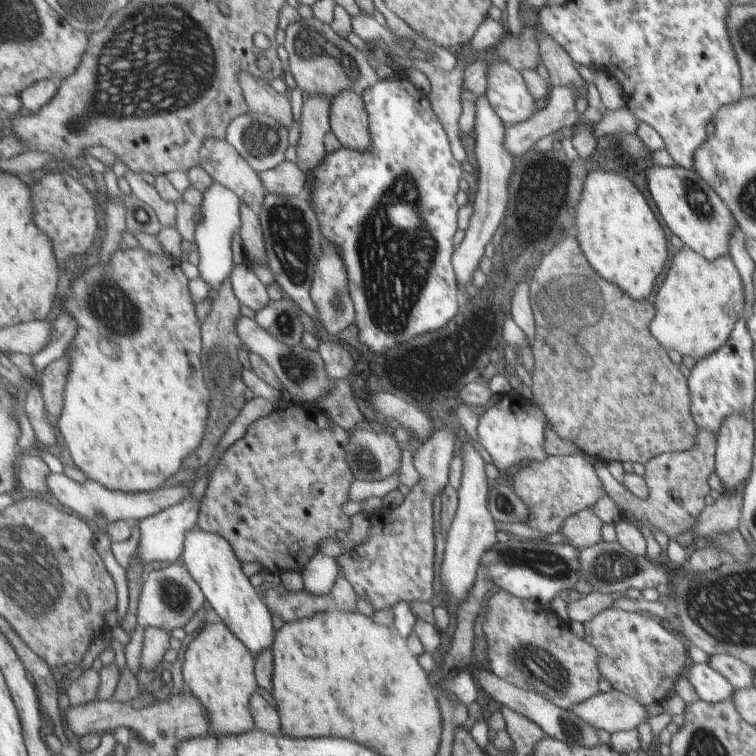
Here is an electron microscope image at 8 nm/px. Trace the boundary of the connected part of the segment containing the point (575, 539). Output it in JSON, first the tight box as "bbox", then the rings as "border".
{"bbox":[559,507,603,551],"border":[[[588,507],[569,516],[561,524],[559,532],[565,540],[564,545],[571,546],[576,551],[600,542],[601,526],[603,522]]]}

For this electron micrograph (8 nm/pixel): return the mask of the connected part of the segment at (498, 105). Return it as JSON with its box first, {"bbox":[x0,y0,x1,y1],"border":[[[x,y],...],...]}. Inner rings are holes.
{"bbox":[483,64,533,126],"border":[[[509,64],[489,66],[487,89],[483,92],[493,112],[505,126],[529,120],[533,100],[515,67]]]}

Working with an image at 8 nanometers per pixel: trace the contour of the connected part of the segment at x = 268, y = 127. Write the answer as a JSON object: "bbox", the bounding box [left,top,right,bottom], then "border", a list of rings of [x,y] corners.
{"bbox":[225,111,288,174],"border":[[[249,111],[247,114],[233,118],[225,134],[225,141],[235,148],[237,154],[247,162],[251,170],[259,174],[284,161],[283,154],[288,147],[287,135],[288,130],[285,130],[285,126],[277,124],[276,120]]]}

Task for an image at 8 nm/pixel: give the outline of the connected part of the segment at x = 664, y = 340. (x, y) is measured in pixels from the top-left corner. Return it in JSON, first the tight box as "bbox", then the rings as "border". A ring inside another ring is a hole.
{"bbox":[649,247,744,361],"border":[[[684,247],[671,256],[665,278],[655,294],[653,307],[656,308],[656,318],[653,318],[649,331],[652,332],[653,339],[656,339],[661,346],[665,346],[665,350],[675,350],[681,357],[689,356],[697,361],[716,353],[728,341],[737,318],[744,313],[744,305],[744,284],[741,283],[740,274],[730,257],[719,257],[715,261],[708,261],[695,251]]]}

